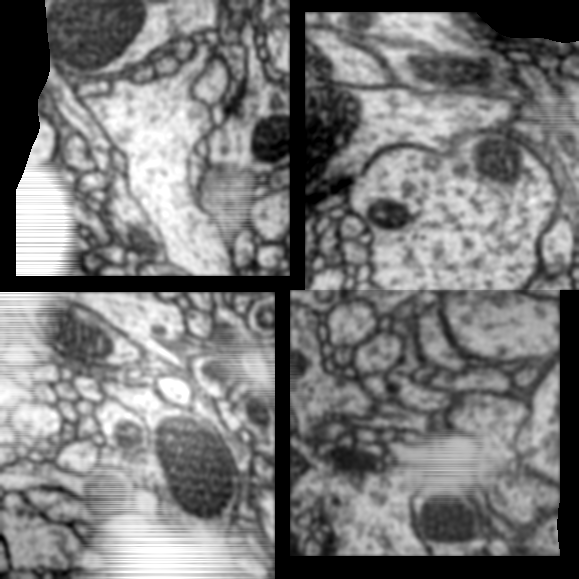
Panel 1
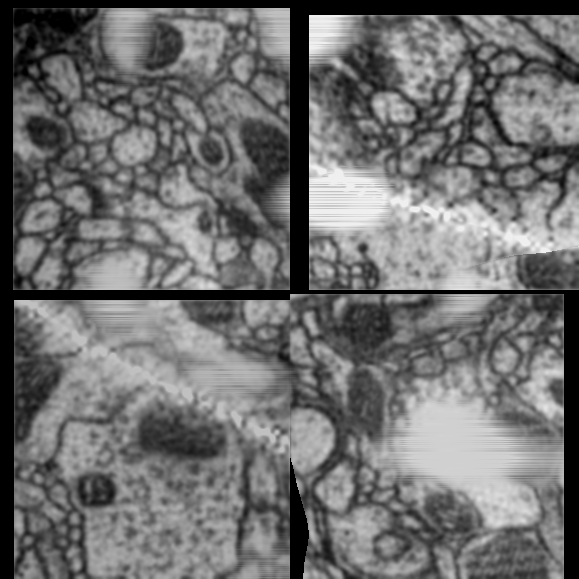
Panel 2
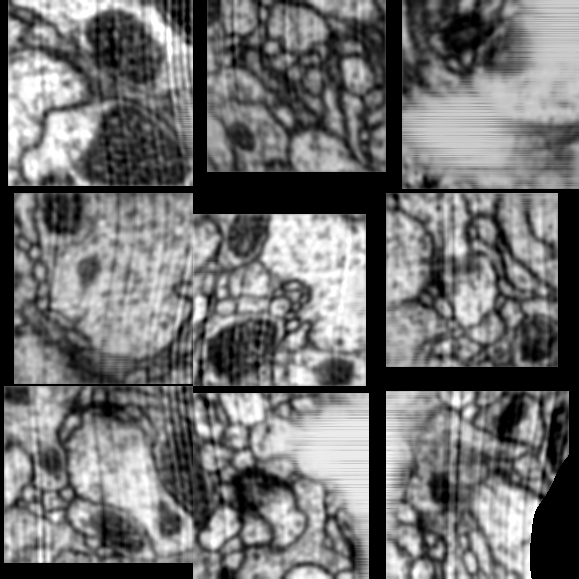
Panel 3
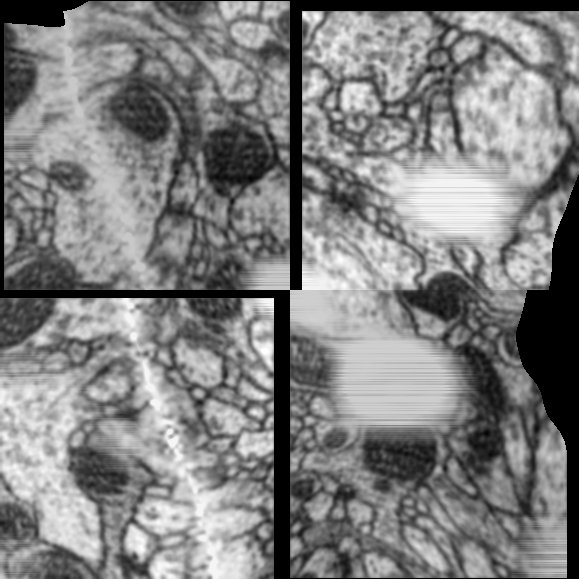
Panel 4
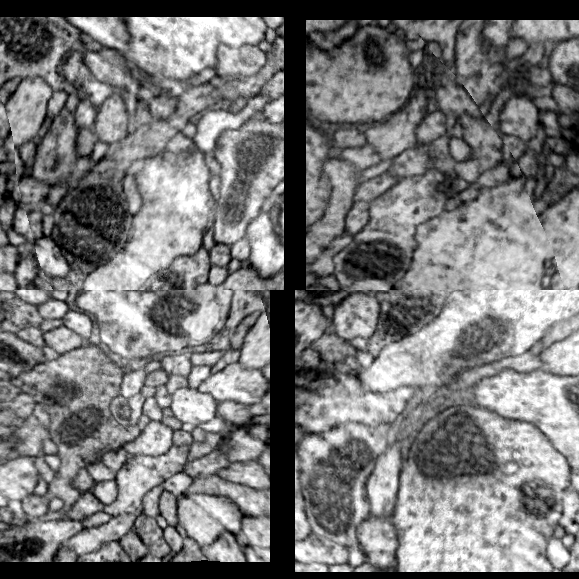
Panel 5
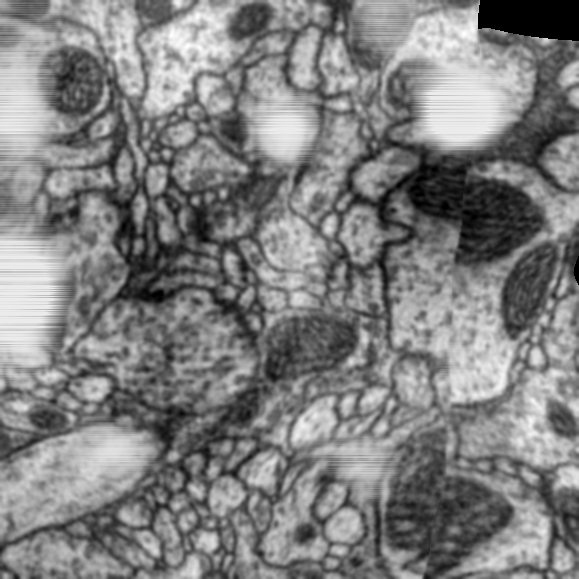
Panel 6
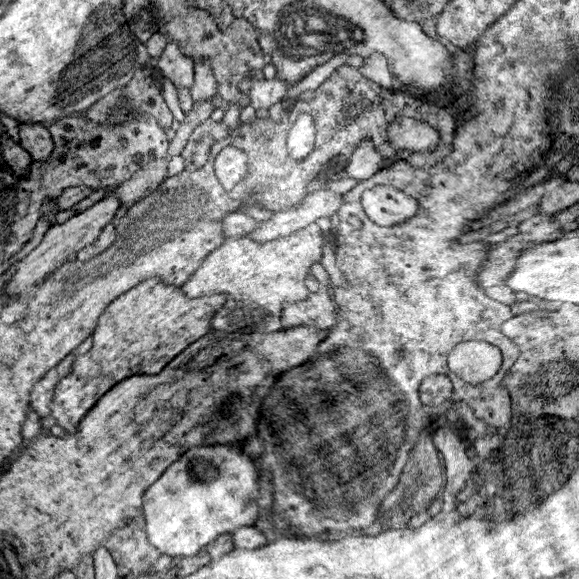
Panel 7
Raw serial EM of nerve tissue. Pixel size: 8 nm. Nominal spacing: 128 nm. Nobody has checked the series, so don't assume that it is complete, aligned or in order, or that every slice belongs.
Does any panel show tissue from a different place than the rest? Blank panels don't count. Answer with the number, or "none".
7

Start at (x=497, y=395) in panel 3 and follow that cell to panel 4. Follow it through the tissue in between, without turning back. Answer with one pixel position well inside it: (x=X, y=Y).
(x=466, y=411)

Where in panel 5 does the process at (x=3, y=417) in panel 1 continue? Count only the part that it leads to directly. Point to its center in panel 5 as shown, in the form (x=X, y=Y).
(x=238, y=415)

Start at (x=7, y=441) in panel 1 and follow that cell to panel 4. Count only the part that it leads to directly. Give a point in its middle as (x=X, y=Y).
(x=202, y=459)

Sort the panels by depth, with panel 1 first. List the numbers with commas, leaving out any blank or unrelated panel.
1, 4, 2, 5, 3, 6

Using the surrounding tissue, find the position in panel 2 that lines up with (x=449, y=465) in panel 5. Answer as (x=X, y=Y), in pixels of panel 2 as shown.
(x=181, y=449)

